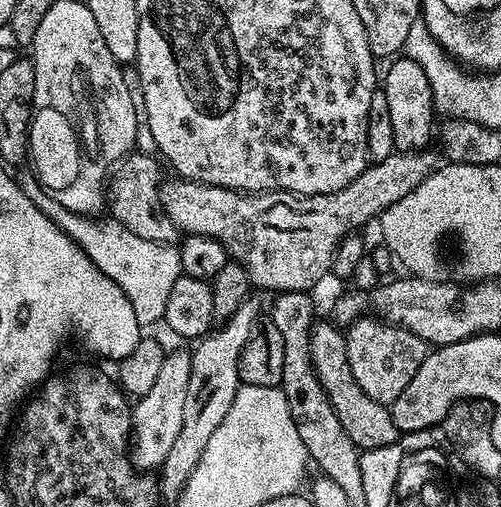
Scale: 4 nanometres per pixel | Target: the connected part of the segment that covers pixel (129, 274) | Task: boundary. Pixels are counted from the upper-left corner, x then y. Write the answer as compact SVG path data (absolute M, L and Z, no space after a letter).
M19 169L16 181L24 196L39 206L65 234L76 236L78 245L90 257L90 261L96 263L100 272L104 272L104 276L111 278L122 289L124 296L128 296L128 304L132 304L132 312L136 312L136 320L140 325L150 328L153 322L162 322L172 284L176 284L176 280L183 275L177 245L140 240L140 236L128 232L124 224L115 222L109 216L97 218L64 208L64 204L60 204L38 183L38 175L29 169Z

